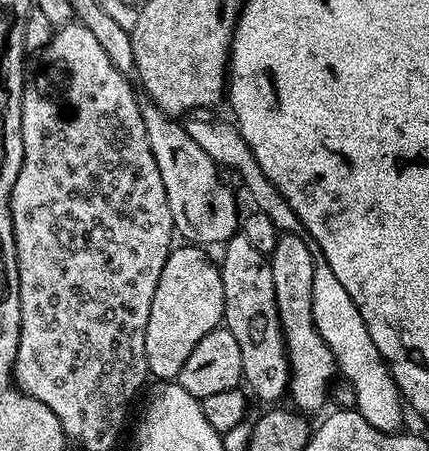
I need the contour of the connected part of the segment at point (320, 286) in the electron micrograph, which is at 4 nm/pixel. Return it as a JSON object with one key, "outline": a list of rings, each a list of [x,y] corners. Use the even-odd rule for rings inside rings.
{"outline":[[[323,261],[315,265],[315,285],[311,285],[311,313],[315,321],[315,329],[319,329],[319,337],[331,349],[333,359],[337,362],[337,371],[353,386],[355,409],[375,429],[380,431],[402,430],[401,407],[403,396],[397,382],[389,372],[384,357],[375,349],[375,341],[371,341],[371,333],[367,333],[367,325],[363,325],[363,317],[347,289],[339,282],[339,277],[331,273],[331,269]]]}

